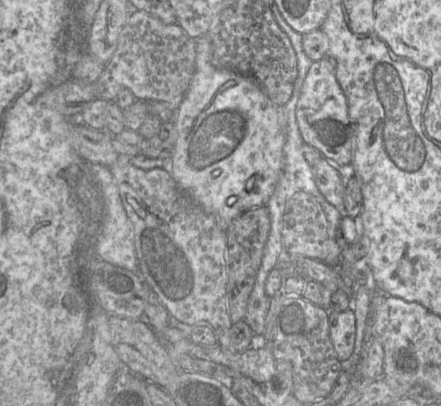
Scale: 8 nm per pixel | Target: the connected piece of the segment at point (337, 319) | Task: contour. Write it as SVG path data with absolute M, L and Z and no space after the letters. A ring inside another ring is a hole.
M352 309L343 312L329 312L330 338L341 363L347 361L354 352L356 338L356 318Z

